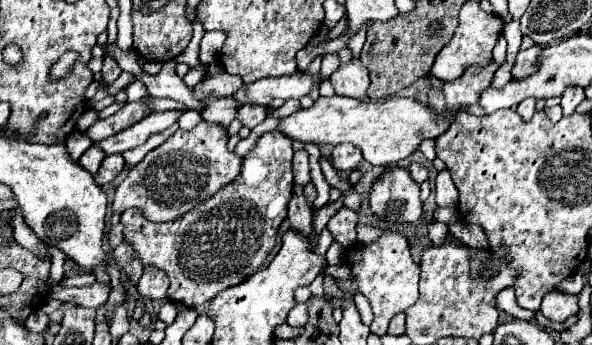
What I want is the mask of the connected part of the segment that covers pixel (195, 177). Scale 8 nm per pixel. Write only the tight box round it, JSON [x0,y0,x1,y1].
[112,121,242,223]

